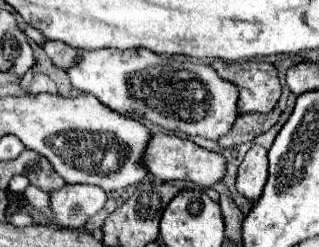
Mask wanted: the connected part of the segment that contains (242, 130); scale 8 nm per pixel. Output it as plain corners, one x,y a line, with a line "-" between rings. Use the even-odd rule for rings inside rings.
278,106
268,114
242,114
232,124
232,130
228,134
224,134
224,138
218,138
218,144
222,148
228,148
228,146
238,146
238,144
250,142
256,136
270,130
278,122
280,114
282,114
282,110

